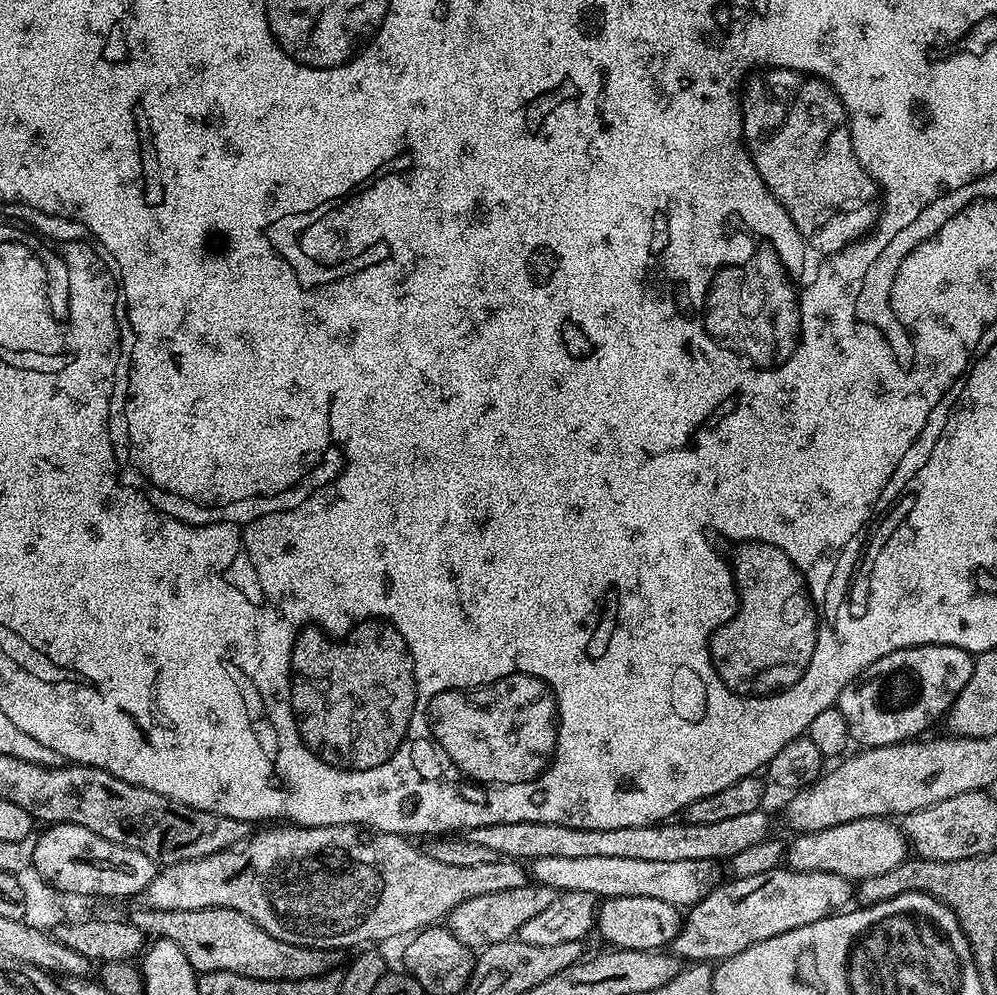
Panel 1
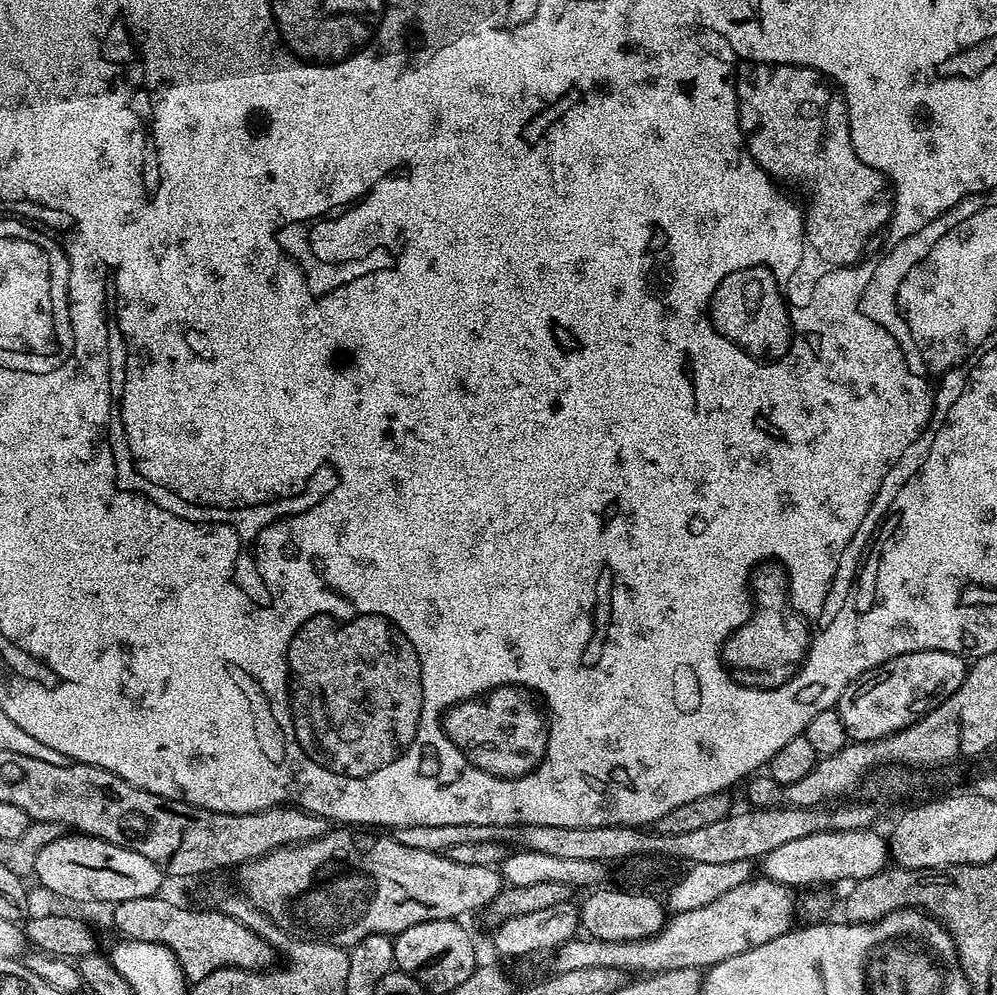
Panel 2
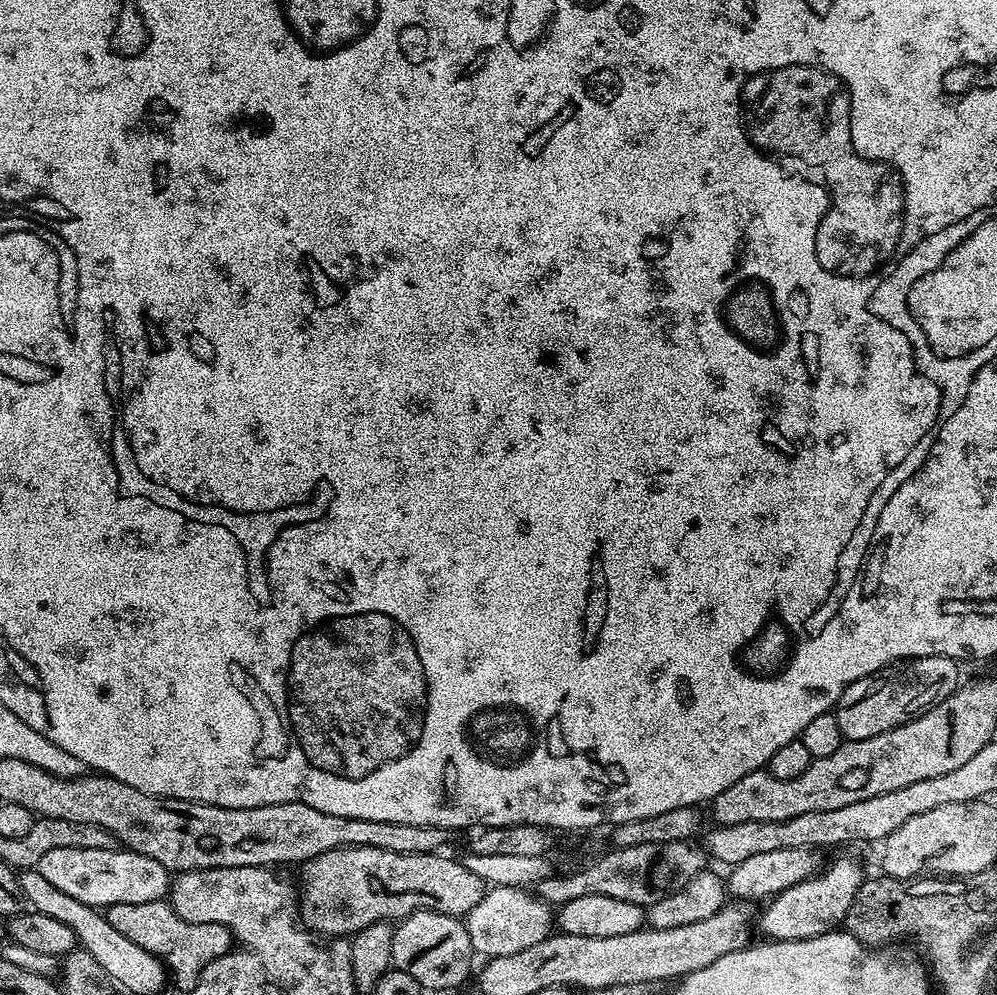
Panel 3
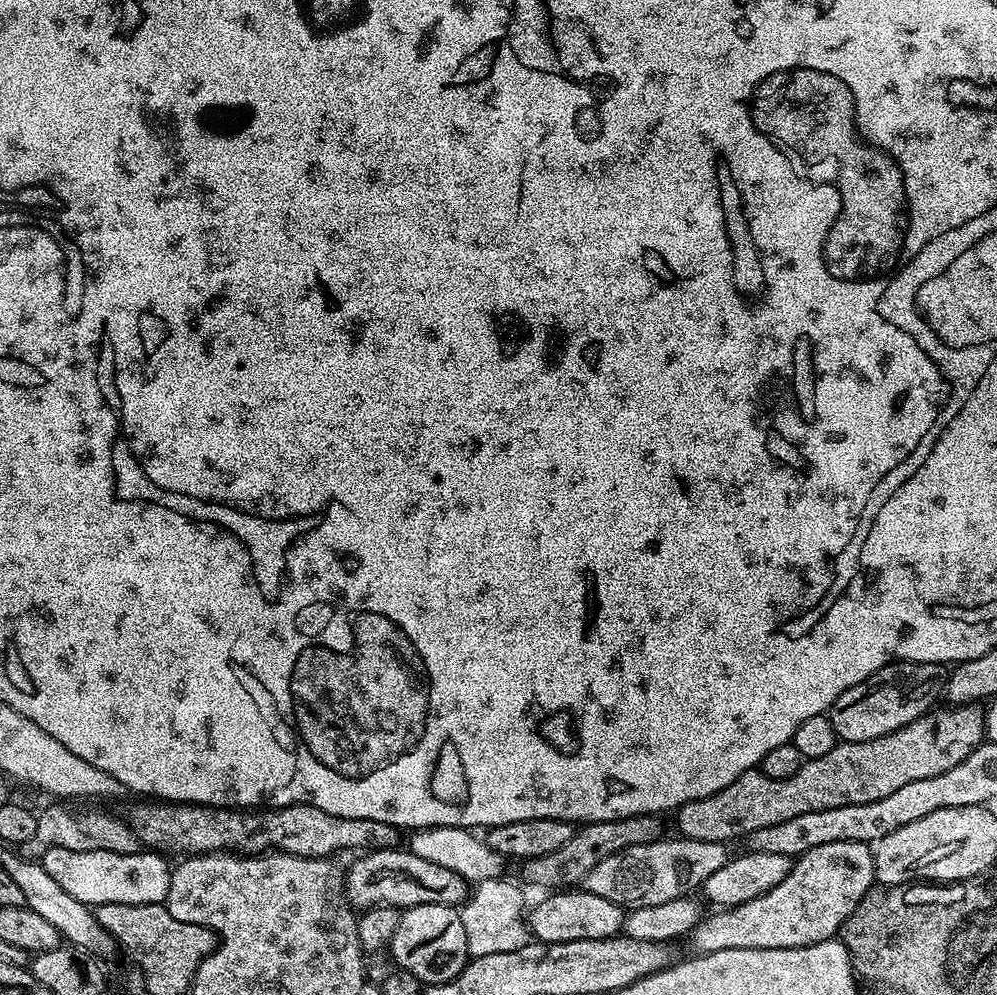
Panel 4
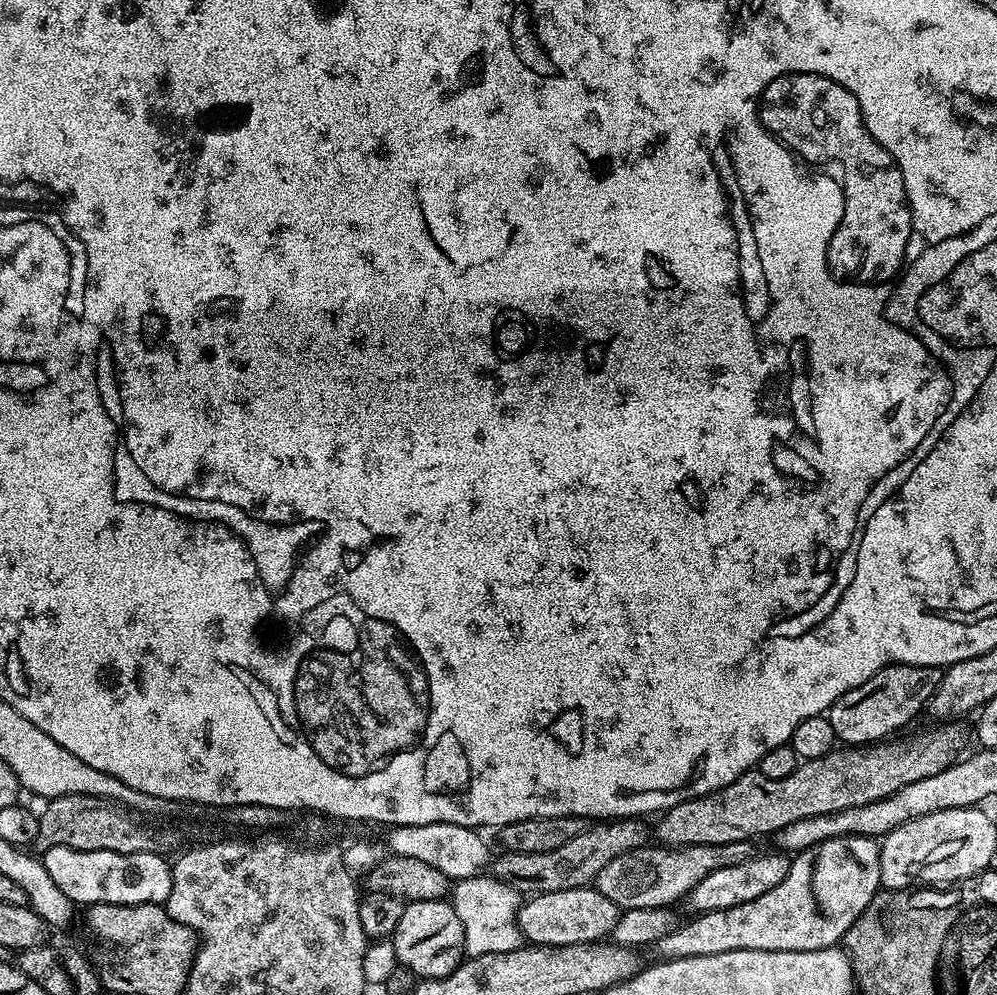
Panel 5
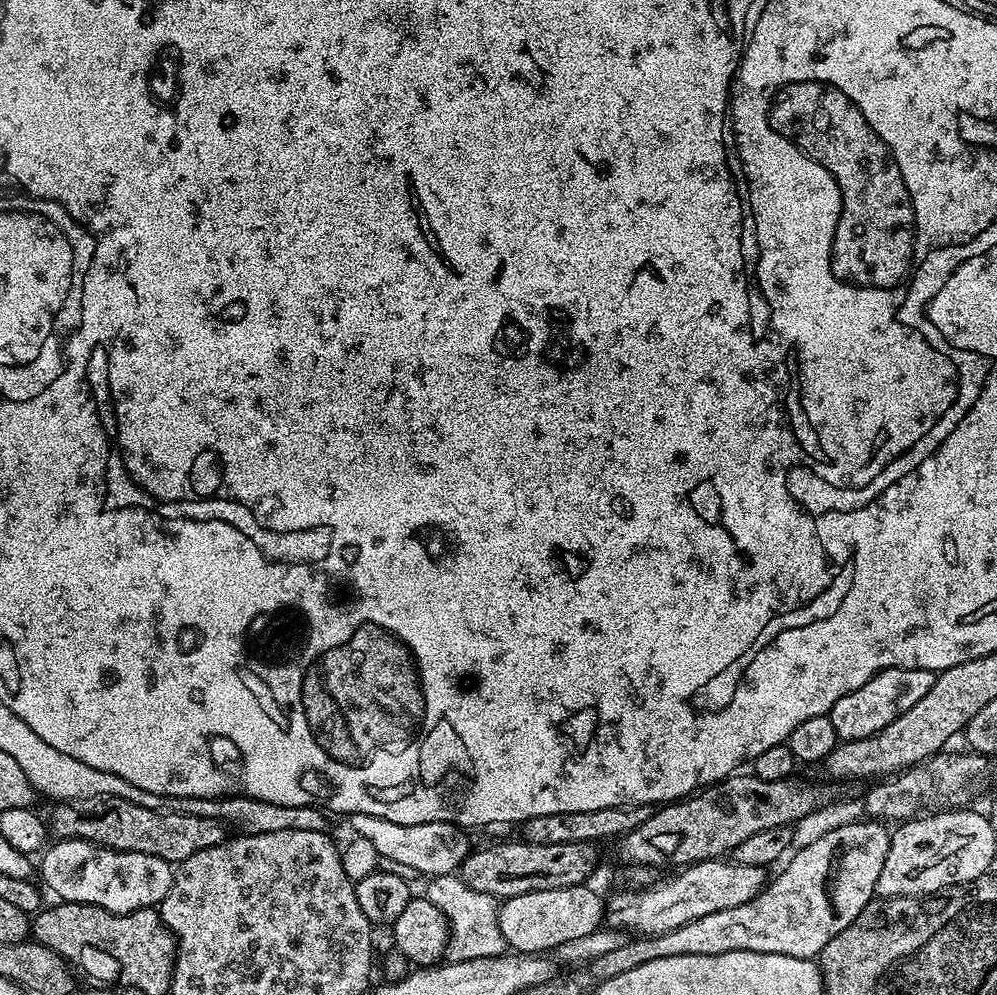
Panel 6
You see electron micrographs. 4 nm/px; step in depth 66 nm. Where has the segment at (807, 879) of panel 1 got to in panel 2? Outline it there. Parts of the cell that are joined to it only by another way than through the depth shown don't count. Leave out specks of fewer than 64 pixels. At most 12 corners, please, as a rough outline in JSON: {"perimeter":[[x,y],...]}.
{"perimeter":[[747,880],[634,942],[573,938],[555,971],[707,970],[793,927],[793,889]]}

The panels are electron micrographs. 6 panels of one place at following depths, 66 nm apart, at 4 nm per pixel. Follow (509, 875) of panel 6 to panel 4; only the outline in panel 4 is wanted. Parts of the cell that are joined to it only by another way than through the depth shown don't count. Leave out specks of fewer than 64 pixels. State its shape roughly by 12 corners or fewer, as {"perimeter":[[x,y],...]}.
{"perimeter":[[655,815],[597,820],[519,865],[544,890],[579,885],[610,854],[665,835]]}

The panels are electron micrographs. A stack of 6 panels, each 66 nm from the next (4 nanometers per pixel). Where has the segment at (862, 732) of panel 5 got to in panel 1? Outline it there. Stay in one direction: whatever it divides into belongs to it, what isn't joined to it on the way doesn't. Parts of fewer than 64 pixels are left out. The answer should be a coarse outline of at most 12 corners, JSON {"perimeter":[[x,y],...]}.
{"perimeter":[[903,648],[844,687],[851,743],[923,737],[970,682],[973,653]]}

